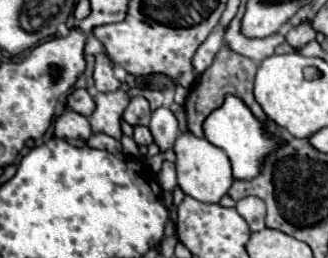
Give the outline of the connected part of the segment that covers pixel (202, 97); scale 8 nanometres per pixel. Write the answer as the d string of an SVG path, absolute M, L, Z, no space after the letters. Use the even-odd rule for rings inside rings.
M223 46L217 52L213 64L199 76L199 80L195 80L195 86L189 88L189 96L185 100L185 112L187 112L189 132L193 132L195 136L201 138L203 136L203 122L205 122L205 118L213 110L217 110L223 104L225 96L229 96L229 94L243 98L245 104L249 104L249 110L255 114L255 118L265 124L267 122L267 118L265 118L267 114L261 110L261 106L253 98L253 78L255 78L255 74L257 74L257 64L253 60L249 60L249 58L233 52L229 46Z

